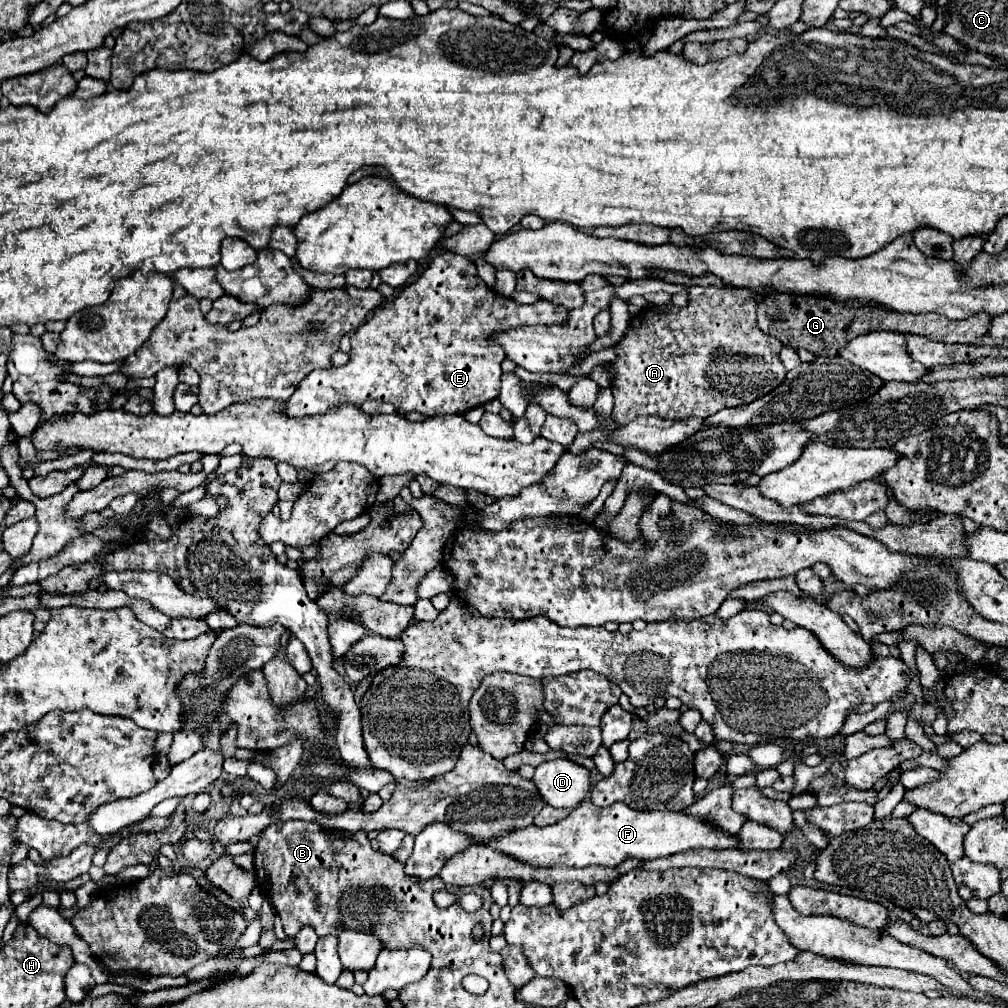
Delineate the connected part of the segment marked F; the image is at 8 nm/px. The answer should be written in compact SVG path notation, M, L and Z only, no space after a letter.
M590 800L578 804L570 814L548 828L536 828L534 824L504 834L500 840L488 842L488 846L514 856L520 862L532 866L572 866L584 868L590 864L598 866L620 866L628 858L654 860L672 856L686 850L728 850L738 848L738 838L730 832L724 832L718 826L712 826L706 818L692 816L686 812L636 812L626 804L612 804L608 808L596 808Z

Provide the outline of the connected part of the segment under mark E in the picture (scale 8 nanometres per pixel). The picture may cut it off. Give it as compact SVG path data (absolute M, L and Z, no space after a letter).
M450 252L436 254L416 282L406 284L396 292L400 294L392 296L380 308L376 308L374 314L350 336L352 352L348 364L308 374L300 382L300 388L296 388L296 392L290 396L290 400L286 400L286 414L312 416L322 414L342 402L354 402L360 406L368 398L392 402L396 406L396 412L400 414L464 414L466 410L482 406L498 398L500 394L500 364L506 358L506 352L492 340L492 334L520 326L566 324L568 320L568 310L548 300L538 300L536 304L522 306L512 298L496 294L478 276L474 260Z

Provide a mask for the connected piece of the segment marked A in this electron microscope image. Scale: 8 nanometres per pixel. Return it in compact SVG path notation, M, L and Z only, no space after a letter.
M690 288L690 302L686 308L678 308L674 304L668 304L668 306L646 306L642 308L632 320L630 320L630 326L626 330L626 334L622 336L622 340L614 346L616 350L616 358L610 362L612 366L612 394L614 394L614 420L618 422L618 426L624 426L624 424L630 424L634 418L638 416L662 416L662 418L672 418L672 420L680 420L680 418L688 418L688 416L698 416L698 418L708 418L712 414L716 414L718 410L722 408L734 408L734 406L742 406L742 404L748 404L760 396L766 394L766 388L772 390L774 386L778 386L776 378L772 376L786 376L786 368L780 360L780 348L782 348L782 342L770 334L764 334L758 324L756 324L756 306L758 302L762 300L760 294L748 290L748 288L736 288L736 290L728 290L728 292L720 292L716 288Z

